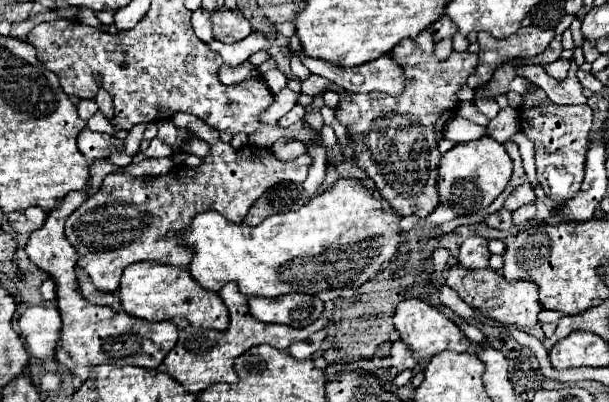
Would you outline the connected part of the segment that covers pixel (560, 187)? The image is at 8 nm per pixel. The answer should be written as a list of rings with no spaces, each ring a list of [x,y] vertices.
[[[535,89],[533,93],[525,95],[523,107],[527,107],[527,109],[521,109],[521,113],[519,113],[521,131],[535,145],[537,179],[539,179],[545,195],[561,205],[561,203],[565,203],[565,199],[571,199],[581,187],[585,143],[587,143],[587,137],[591,131],[593,117],[591,117],[591,107],[587,107],[587,105],[555,105],[551,101],[547,105],[543,105],[543,103],[547,103],[547,95],[543,89]]]

